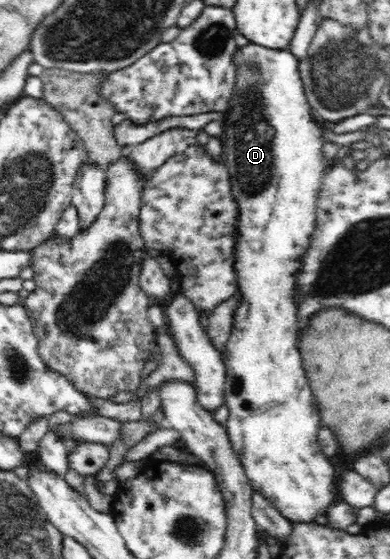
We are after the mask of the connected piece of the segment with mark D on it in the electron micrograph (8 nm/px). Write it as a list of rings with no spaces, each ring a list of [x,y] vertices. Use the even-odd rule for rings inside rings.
[[[250,43],[236,50],[233,57],[233,62],[237,71],[237,81],[233,85],[233,97],[231,97],[231,107],[223,112],[223,137],[222,143],[222,159],[229,172],[229,180],[231,180],[231,192],[234,201],[238,204],[237,215],[237,239],[235,239],[235,261],[233,269],[237,272],[237,289],[242,294],[239,309],[235,311],[235,321],[233,321],[233,329],[231,335],[225,343],[225,351],[222,352],[223,362],[225,362],[225,405],[229,408],[229,419],[223,423],[224,429],[227,431],[228,439],[230,440],[233,451],[238,455],[241,461],[246,477],[249,479],[250,486],[254,491],[259,492],[263,497],[266,497],[280,512],[283,517],[286,517],[292,523],[316,523],[315,519],[327,513],[327,507],[335,505],[340,501],[337,493],[337,473],[335,467],[327,456],[321,451],[318,443],[318,434],[323,427],[321,424],[321,416],[318,412],[318,406],[313,396],[313,391],[310,388],[305,370],[303,368],[302,355],[298,348],[300,336],[298,331],[297,319],[297,304],[296,304],[296,273],[301,267],[302,255],[310,246],[310,239],[317,227],[316,220],[316,204],[319,198],[321,184],[325,175],[326,163],[328,159],[323,156],[323,143],[325,123],[320,119],[315,118],[312,113],[311,106],[305,95],[304,83],[299,76],[299,60],[287,50],[273,50]]]

